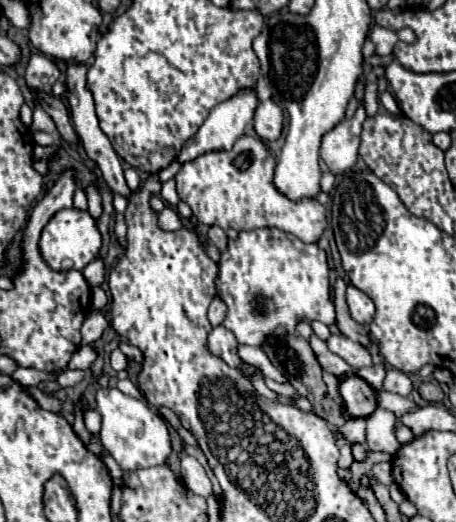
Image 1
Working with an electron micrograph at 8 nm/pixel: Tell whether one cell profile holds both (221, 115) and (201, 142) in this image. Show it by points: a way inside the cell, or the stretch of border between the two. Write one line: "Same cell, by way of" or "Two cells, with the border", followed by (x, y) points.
Same cell, by way of (202, 138)

